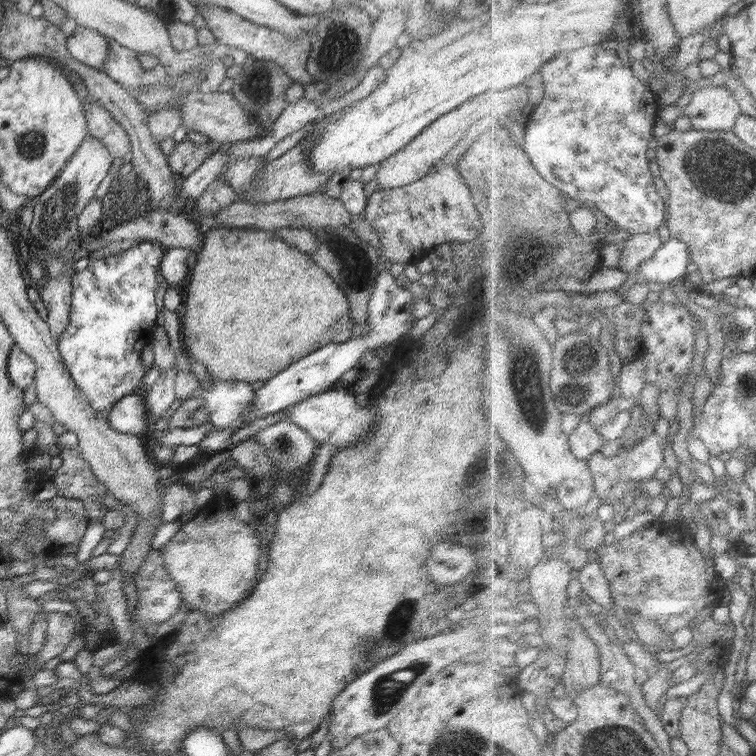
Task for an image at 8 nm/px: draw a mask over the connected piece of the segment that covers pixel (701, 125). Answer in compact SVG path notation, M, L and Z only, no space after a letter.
M714 86L699 89L683 111L692 118L695 130L722 132L734 131L744 114L731 89Z

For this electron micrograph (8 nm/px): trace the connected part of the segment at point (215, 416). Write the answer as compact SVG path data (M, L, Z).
M214 381L210 390L201 395L208 420L216 429L239 430L246 426L244 413L250 410L254 388L242 381Z

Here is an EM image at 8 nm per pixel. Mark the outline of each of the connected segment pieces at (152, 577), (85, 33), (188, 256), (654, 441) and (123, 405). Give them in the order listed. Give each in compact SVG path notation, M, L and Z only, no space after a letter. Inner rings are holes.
M153 549L135 578L139 595L136 623L144 627L152 622L160 625L181 611L180 588L169 577L165 564L161 552Z
M77 25L73 34L67 37L67 50L75 60L103 72L107 58L108 39L91 28Z
M169 248L162 257L160 266L160 279L170 286L182 282L190 274L192 258L195 248Z
M657 433L651 434L646 437L640 444L632 446L630 450L626 452L621 452L617 456L606 457L602 452L596 452L591 459L588 460L592 471L594 471L594 477L596 477L596 494L604 500L604 504L607 504L606 499L610 496L612 488L618 482L642 482L645 483L648 480L656 479L656 474L658 470L665 466L664 452L666 448L670 446L670 438L658 436Z
M126 395L106 413L110 426L124 434L140 435L149 427L145 399L140 395Z

